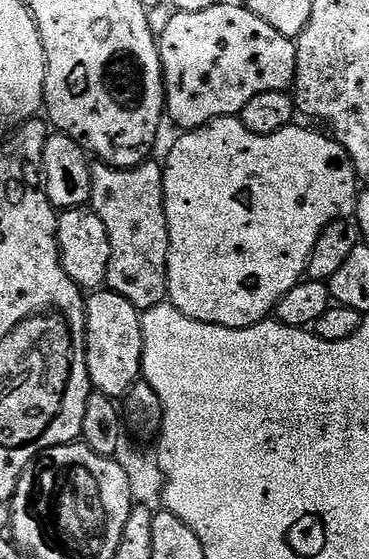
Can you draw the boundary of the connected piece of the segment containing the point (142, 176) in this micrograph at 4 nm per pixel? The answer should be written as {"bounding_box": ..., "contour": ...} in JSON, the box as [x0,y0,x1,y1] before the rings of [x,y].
{"bounding_box":[90,160,168,312],"contour":[[[149,160],[128,170],[97,161],[92,167],[90,209],[106,224],[110,236],[107,289],[126,296],[143,312],[168,298],[168,221],[164,211],[164,172],[161,163]]]}

